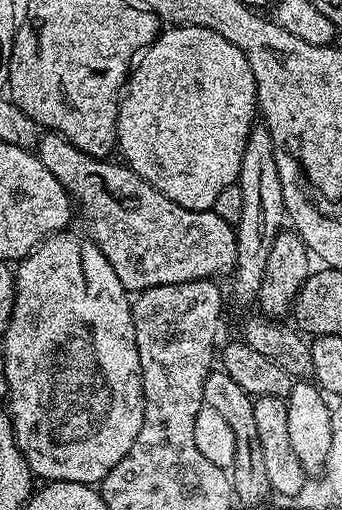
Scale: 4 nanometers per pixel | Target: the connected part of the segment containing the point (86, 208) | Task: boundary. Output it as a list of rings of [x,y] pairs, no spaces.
[[[56,132],[41,135],[38,155],[42,166],[62,182],[79,215],[84,215],[87,239],[102,250],[129,294],[154,286],[227,277],[236,267],[236,229],[216,212],[186,210],[154,190],[133,168],[86,154]]]

